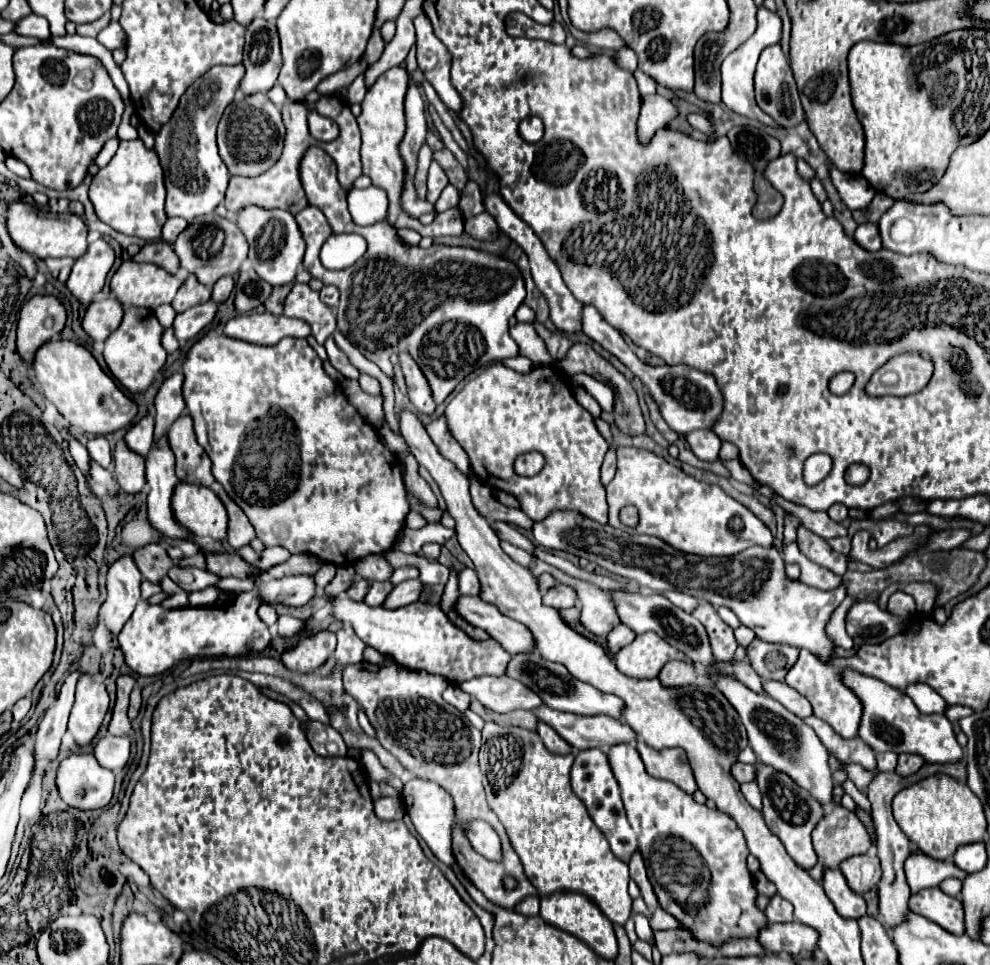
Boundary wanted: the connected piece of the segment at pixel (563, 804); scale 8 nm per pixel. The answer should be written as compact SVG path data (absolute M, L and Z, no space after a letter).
M485 722L479 766L481 772L485 774L483 786L487 792L487 802L489 808L503 822L511 838L511 844L523 862L527 878L539 890L541 896L559 890L581 892L587 898L591 898L613 924L623 926L631 916L631 896L627 892L629 870L623 860L617 860L617 856L613 856L603 832L599 832L599 828L593 824L585 804L577 798L577 794L571 788L569 772L573 766L573 756L575 756L573 752L565 756L549 752L537 732L529 732L525 728L513 728L513 726L505 728L493 722Z

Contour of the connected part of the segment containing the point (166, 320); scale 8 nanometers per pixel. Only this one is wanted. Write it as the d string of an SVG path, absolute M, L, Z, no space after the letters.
M164 304L157 307L154 310L154 314L161 325L164 327L171 327L173 320L176 316L176 312L170 304Z

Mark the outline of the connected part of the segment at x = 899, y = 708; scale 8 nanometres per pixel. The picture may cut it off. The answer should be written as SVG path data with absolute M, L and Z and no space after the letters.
M845 668L841 672L841 678L843 678L843 684L849 686L863 704L859 736L875 752L897 752L897 754L911 752L911 754L923 756L925 762L929 764L951 764L963 758L963 750L955 738L953 724L943 714L923 714L921 716L921 712L917 710L917 706L905 692L877 678L859 674L851 668Z

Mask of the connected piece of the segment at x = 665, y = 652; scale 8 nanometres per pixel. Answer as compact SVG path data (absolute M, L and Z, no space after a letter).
M645 632L635 638L633 644L625 646L617 656L617 668L633 678L657 678L661 668L669 660L687 660L685 654L677 652L669 642L663 642L655 632Z

